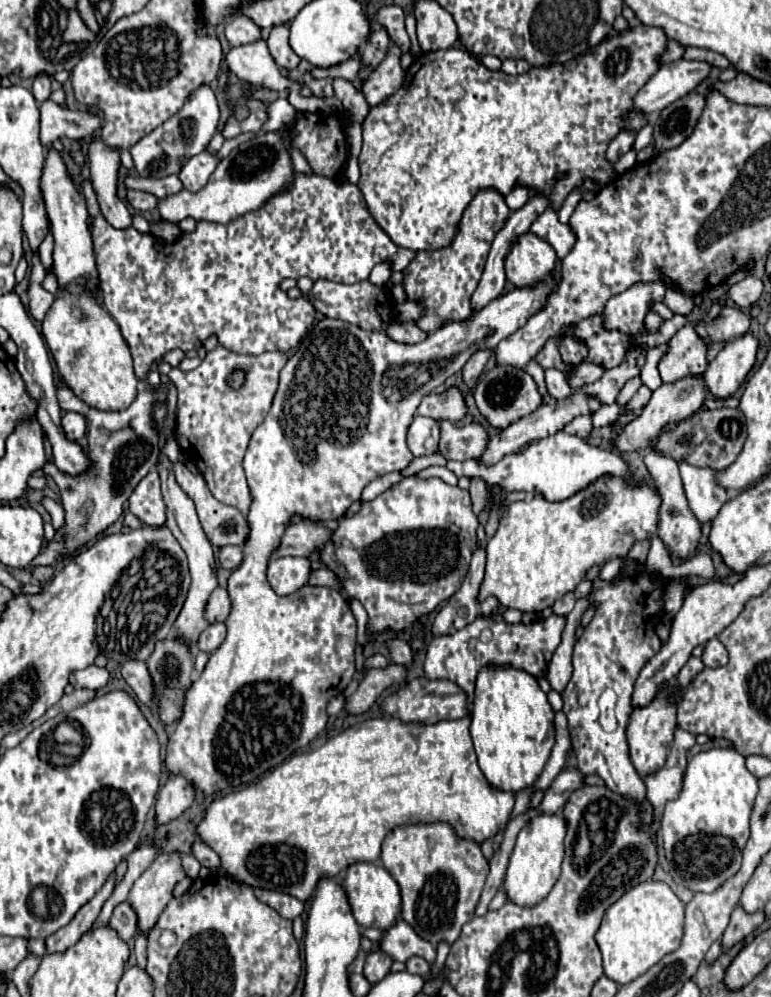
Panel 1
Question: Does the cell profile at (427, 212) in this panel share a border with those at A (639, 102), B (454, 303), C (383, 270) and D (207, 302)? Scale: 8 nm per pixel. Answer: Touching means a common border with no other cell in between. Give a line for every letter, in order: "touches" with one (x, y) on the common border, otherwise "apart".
A: touches (638, 91)
B: touches (461, 218)
C: apart
D: touches (378, 224)

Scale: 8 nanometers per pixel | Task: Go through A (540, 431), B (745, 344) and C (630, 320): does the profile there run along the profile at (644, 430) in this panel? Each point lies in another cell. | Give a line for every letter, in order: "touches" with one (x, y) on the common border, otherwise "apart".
A: apart
B: touches (706, 384)
C: apart

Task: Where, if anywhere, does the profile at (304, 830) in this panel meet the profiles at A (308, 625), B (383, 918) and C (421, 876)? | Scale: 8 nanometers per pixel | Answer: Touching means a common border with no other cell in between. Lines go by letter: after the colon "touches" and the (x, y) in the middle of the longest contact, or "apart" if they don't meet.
A: touches (268, 771)
B: touches (355, 862)
C: touches (428, 823)

